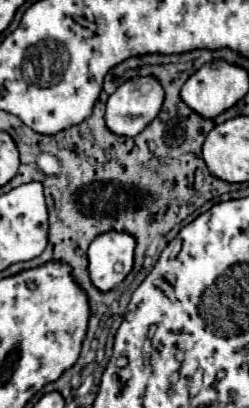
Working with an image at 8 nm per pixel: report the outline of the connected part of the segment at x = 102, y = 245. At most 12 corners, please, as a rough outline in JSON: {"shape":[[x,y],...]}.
{"shape":[[98,235],[88,249],[90,279],[110,291],[134,267],[136,239]]}

